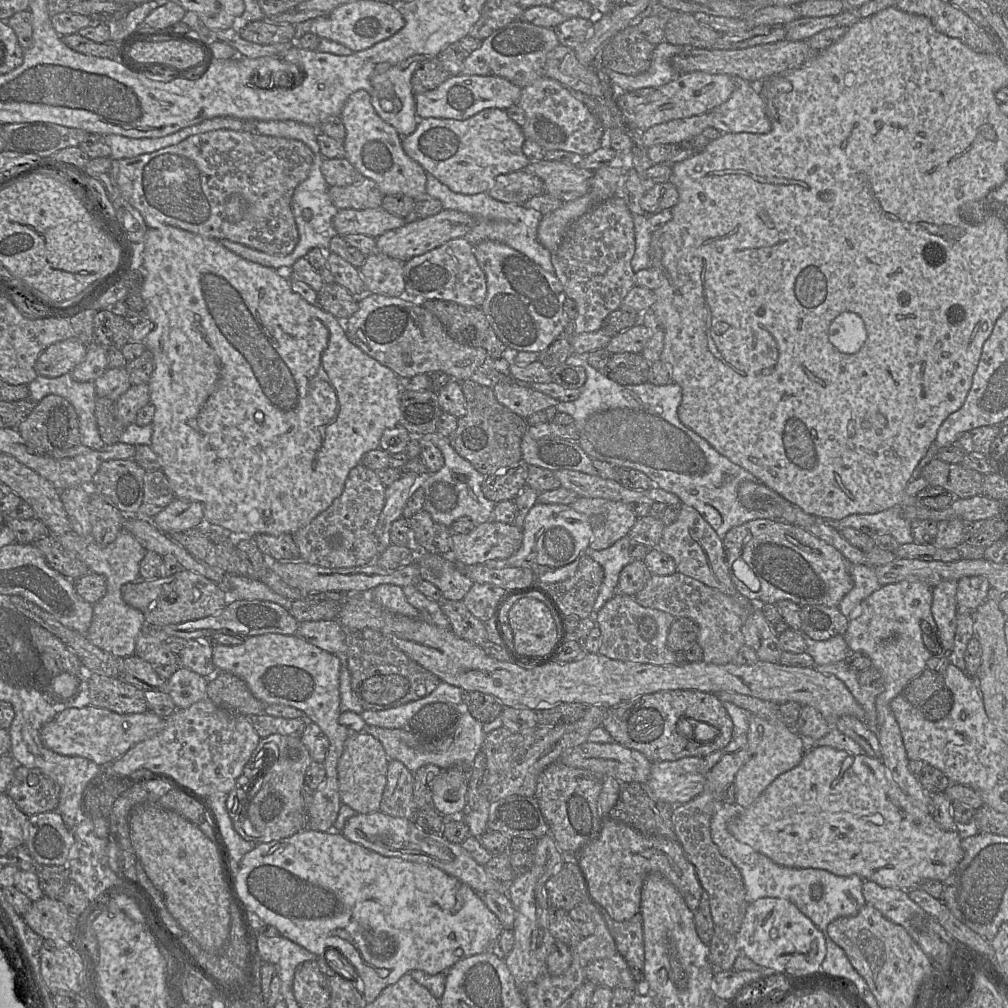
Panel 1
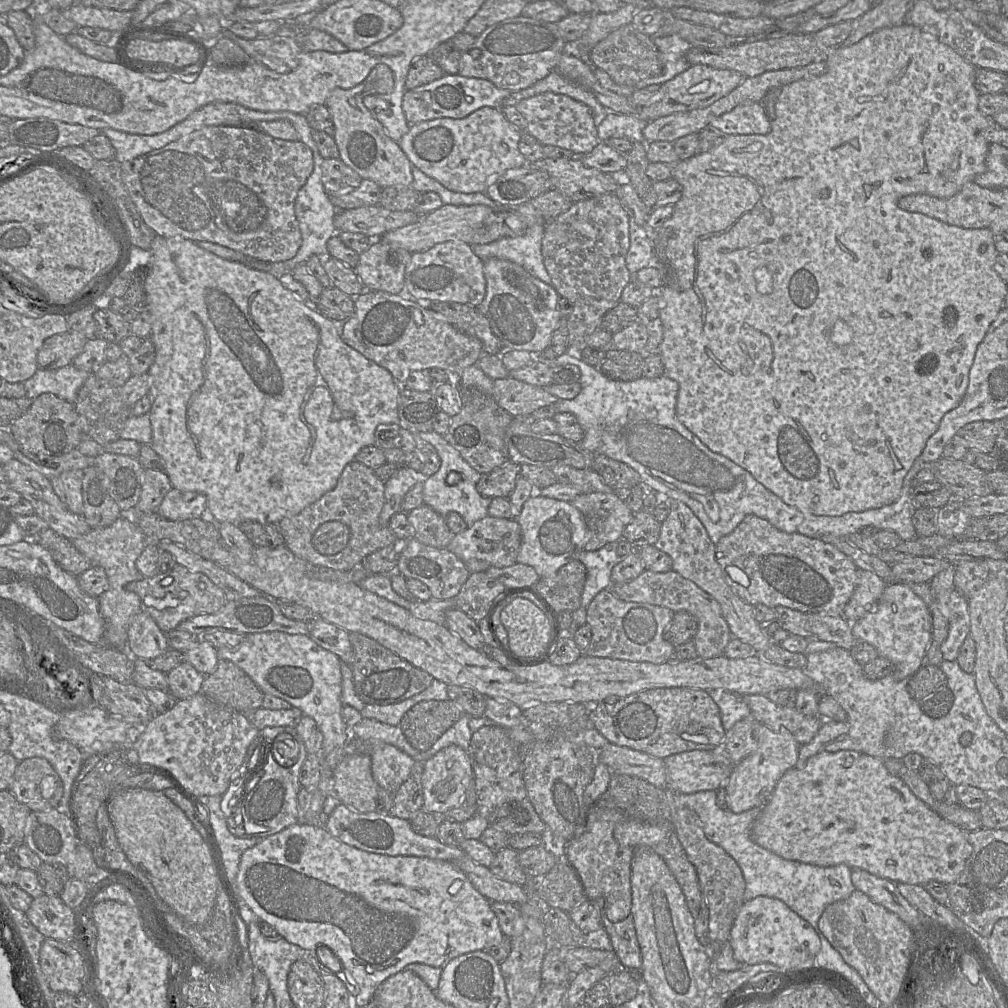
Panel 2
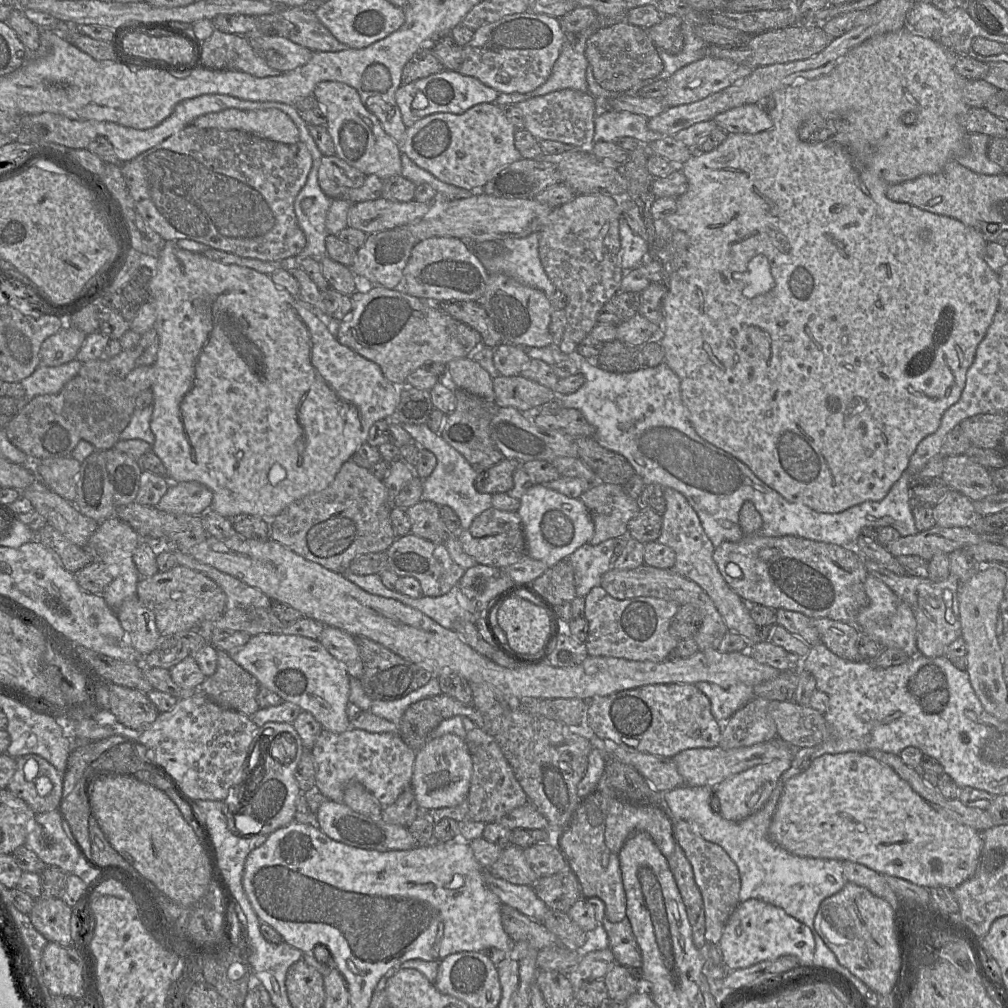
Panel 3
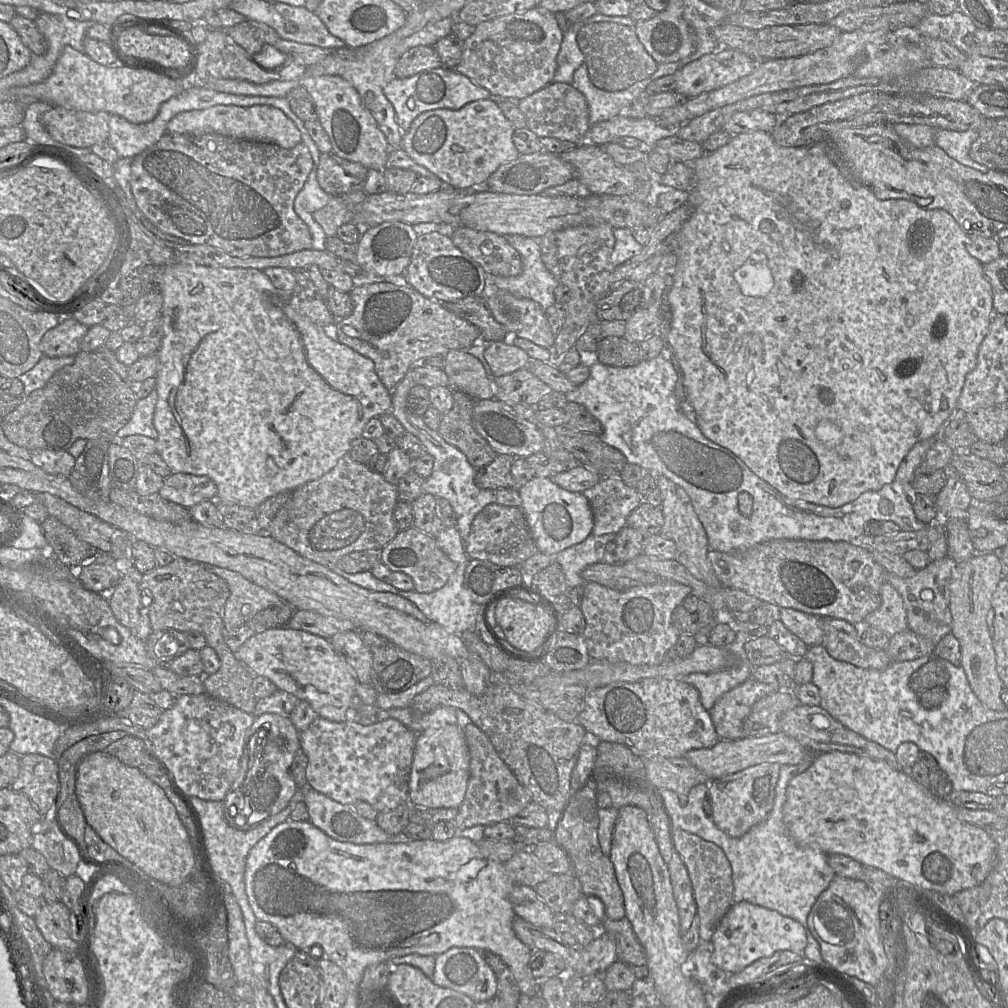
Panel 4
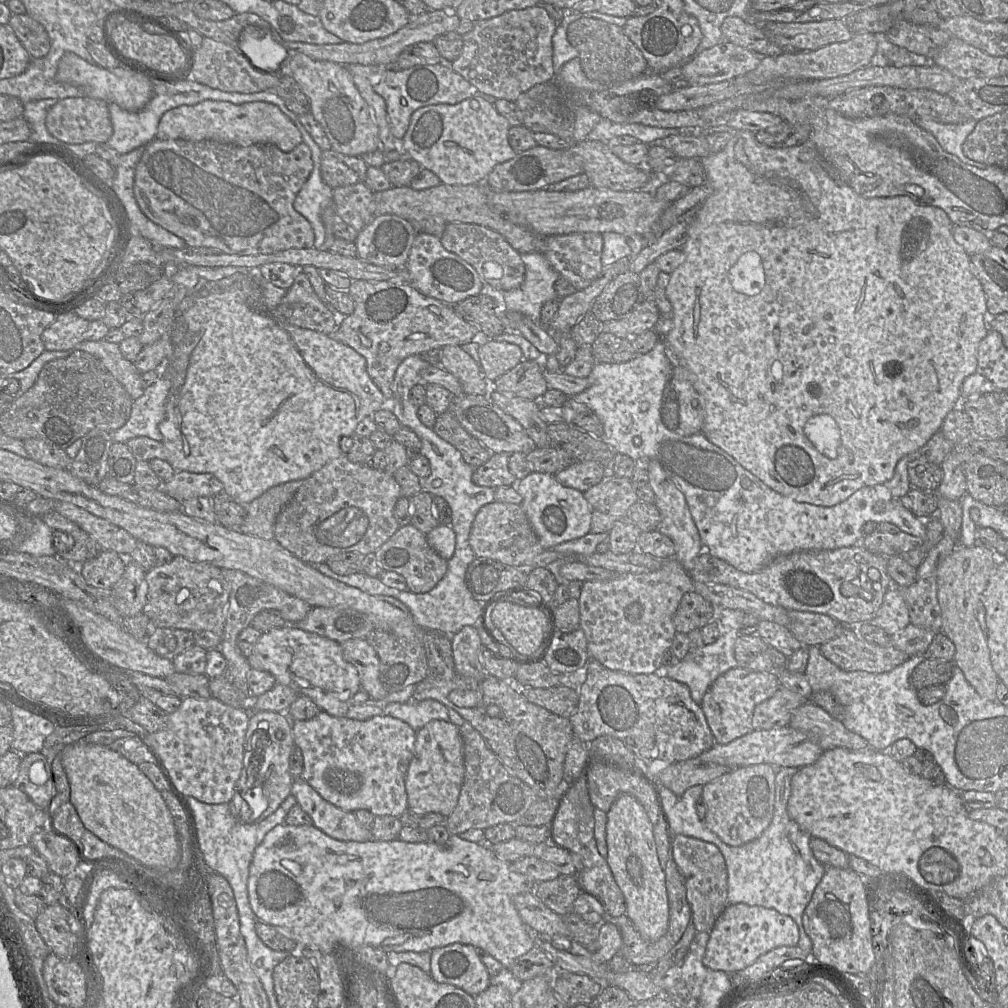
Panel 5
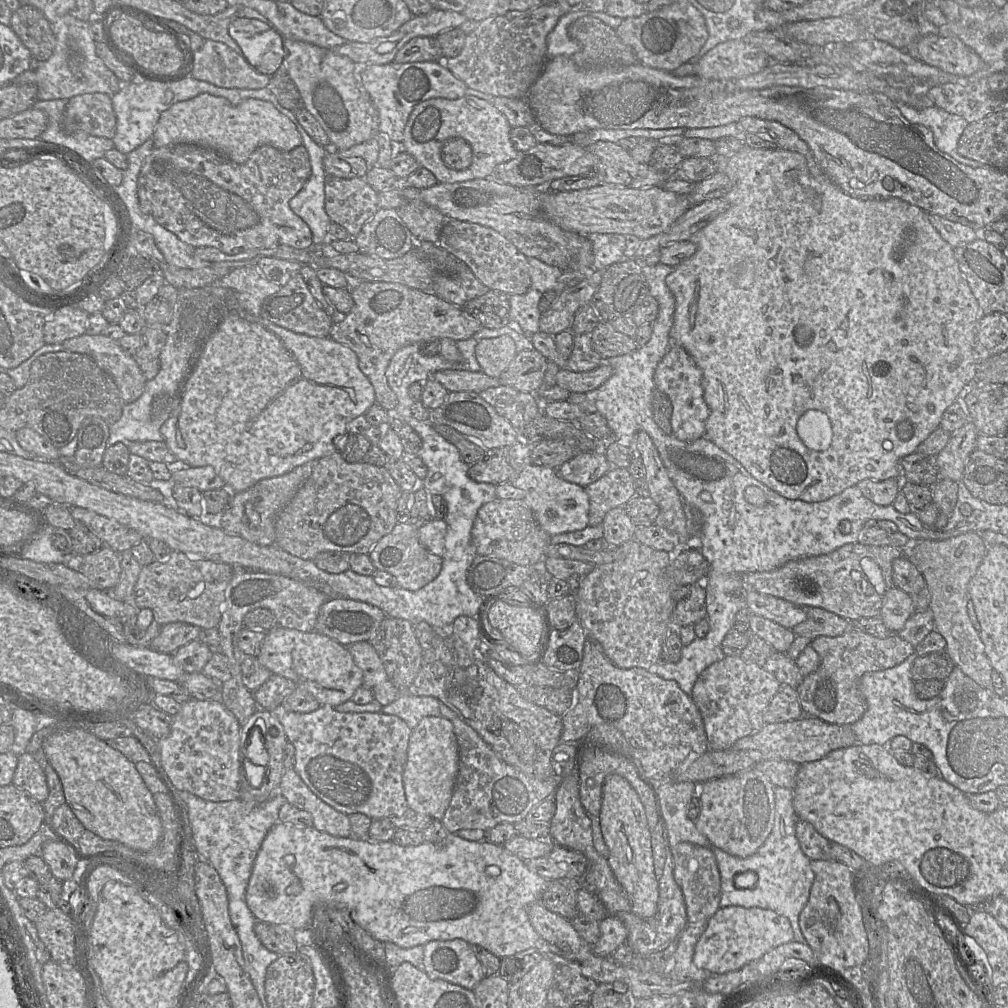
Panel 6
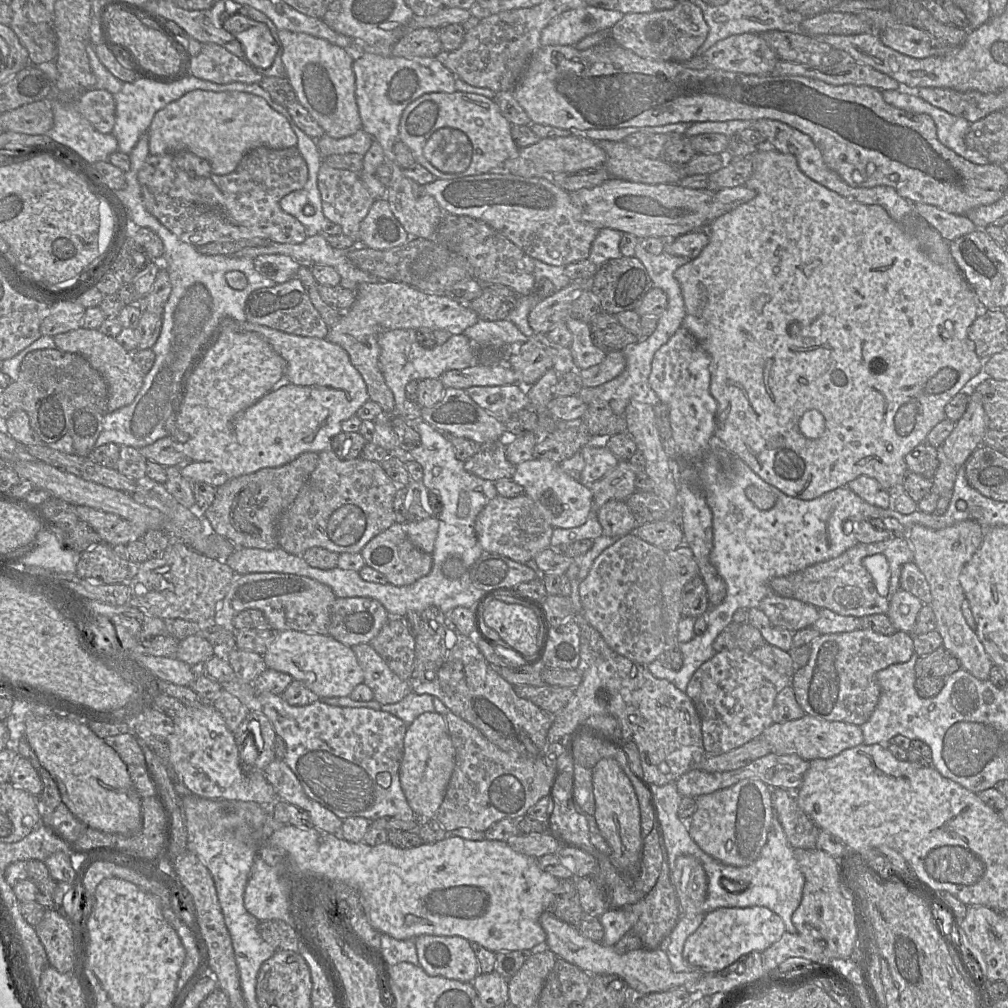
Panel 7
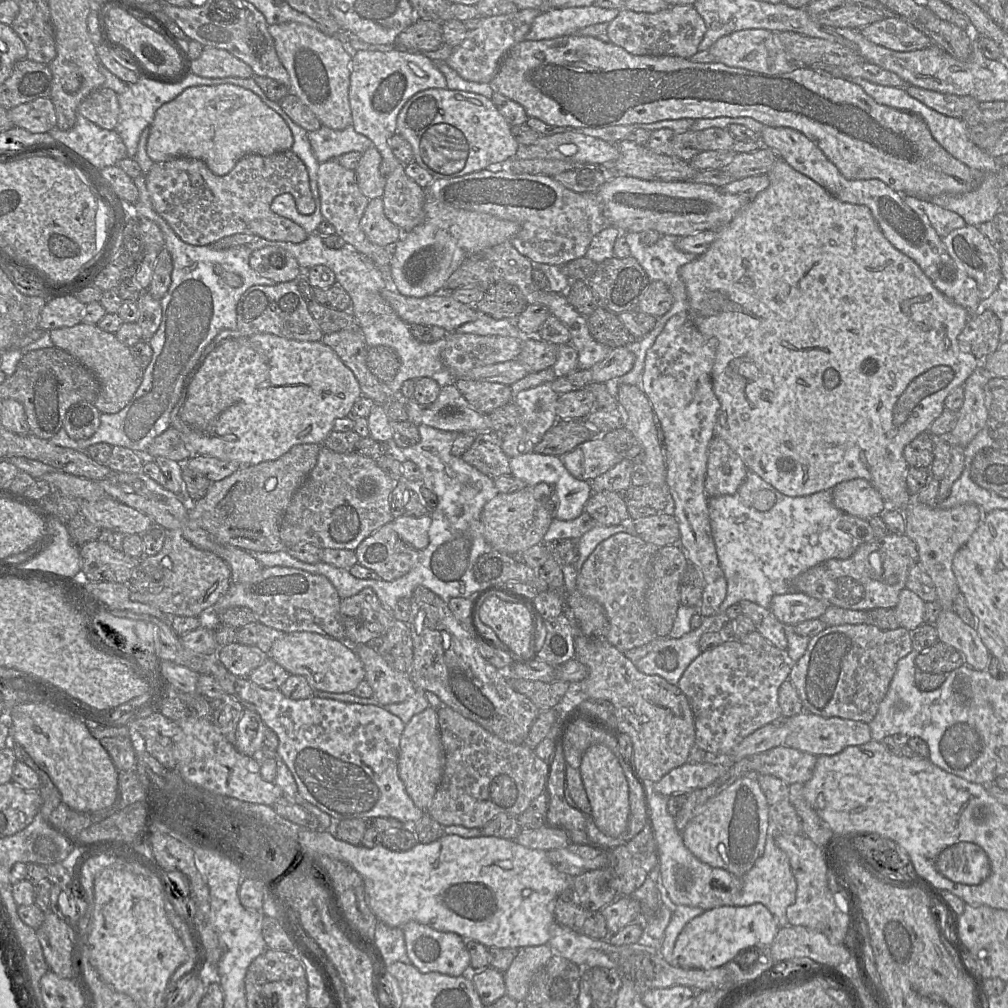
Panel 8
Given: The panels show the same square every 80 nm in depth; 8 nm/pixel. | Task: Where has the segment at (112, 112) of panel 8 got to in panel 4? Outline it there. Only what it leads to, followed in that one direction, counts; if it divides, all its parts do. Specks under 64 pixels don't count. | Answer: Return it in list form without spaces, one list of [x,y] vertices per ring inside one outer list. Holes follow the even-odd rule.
[[[52,106],[42,116],[42,125],[58,142],[76,147],[91,148],[107,141],[109,113],[87,112]]]

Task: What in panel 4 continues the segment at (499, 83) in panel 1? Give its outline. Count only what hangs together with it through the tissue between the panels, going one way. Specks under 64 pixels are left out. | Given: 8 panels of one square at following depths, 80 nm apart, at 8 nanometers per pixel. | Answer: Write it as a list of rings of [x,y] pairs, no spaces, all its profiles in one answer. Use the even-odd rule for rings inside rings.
[[[444,66],[408,78],[396,77],[383,88],[383,92],[395,110],[396,122],[403,133],[409,130],[413,120],[423,112],[443,108],[458,110],[470,102],[488,99],[491,94],[468,77]]]

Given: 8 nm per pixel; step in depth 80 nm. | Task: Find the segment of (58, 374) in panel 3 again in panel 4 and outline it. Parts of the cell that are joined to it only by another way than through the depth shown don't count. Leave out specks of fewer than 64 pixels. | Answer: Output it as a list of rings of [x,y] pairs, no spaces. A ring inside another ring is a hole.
[[[75,355],[65,357],[42,356],[38,363],[18,379],[23,383],[23,396],[29,396],[33,391],[46,385],[51,377],[65,366],[73,364]]]

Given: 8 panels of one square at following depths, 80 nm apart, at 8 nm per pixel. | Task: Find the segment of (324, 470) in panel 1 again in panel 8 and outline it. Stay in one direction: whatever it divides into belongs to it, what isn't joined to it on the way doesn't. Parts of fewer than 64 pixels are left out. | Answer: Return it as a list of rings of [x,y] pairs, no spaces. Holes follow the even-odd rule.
[[[237,329],[222,330],[204,349],[199,364],[190,375],[182,395],[170,415],[170,426],[175,428],[192,455],[215,457],[225,461],[237,461],[242,466],[256,465],[278,459],[299,444],[323,446],[326,437],[333,431],[336,419],[350,416],[354,403],[362,396],[360,385],[353,372],[342,362],[329,346],[321,341],[298,341],[273,334],[242,335]]]

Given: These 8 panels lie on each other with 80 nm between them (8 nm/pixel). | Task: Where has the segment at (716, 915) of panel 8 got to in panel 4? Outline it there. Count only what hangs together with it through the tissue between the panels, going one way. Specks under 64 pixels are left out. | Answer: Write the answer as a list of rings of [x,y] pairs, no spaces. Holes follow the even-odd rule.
[[[741,901],[734,903],[729,908],[710,941],[713,944],[711,962],[726,972],[734,973],[741,971],[758,959],[769,957],[780,950],[790,950],[805,956],[807,936],[798,921],[775,910]]]

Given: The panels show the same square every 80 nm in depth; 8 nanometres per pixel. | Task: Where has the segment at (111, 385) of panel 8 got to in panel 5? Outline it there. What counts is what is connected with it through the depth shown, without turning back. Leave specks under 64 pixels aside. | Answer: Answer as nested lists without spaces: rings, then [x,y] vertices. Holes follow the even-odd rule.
[[[104,339],[83,340],[75,346],[75,349],[97,357],[114,378],[123,385],[133,401],[142,396],[144,388],[141,385],[141,373],[138,372],[133,362],[123,357],[118,344]]]

